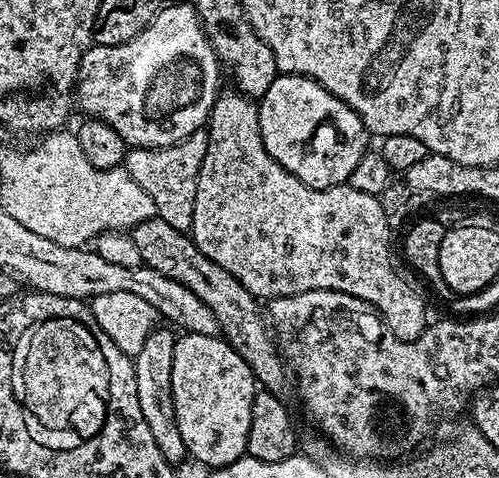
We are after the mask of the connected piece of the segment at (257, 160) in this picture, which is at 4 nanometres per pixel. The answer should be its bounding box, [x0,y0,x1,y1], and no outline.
[188,90,428,343]

